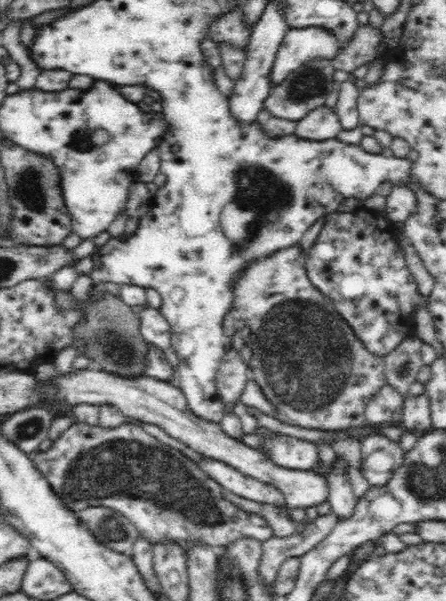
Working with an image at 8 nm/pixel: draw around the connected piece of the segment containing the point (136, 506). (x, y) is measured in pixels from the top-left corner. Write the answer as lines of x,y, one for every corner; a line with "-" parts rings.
75,421
46,451
38,449
30,459
71,511
78,513
87,507
117,510
133,522
139,535
151,542
151,545
175,542
186,551
195,544
220,548
242,537
260,542
273,537
273,528
261,514
247,513
225,500
220,483
209,477
179,450
163,444
139,425
126,423
116,428
102,428
100,425

